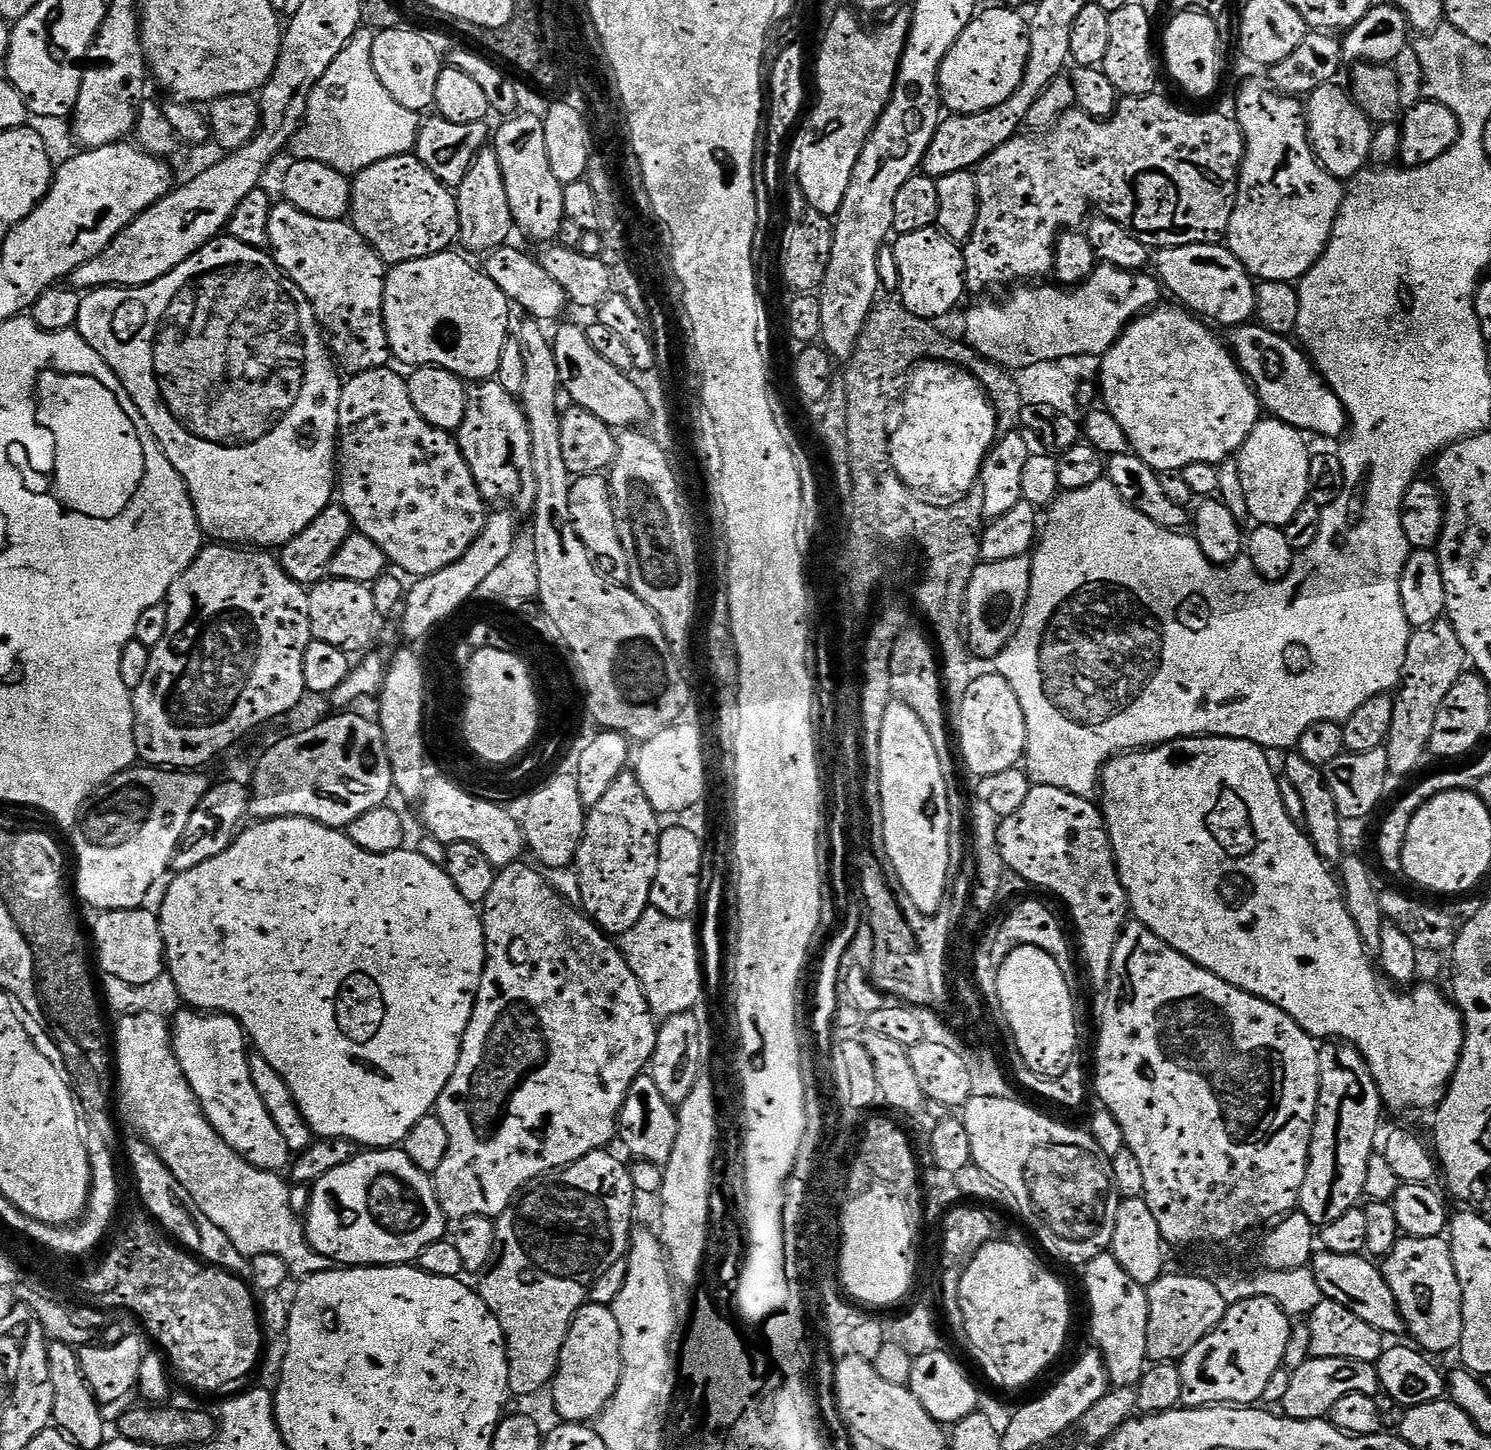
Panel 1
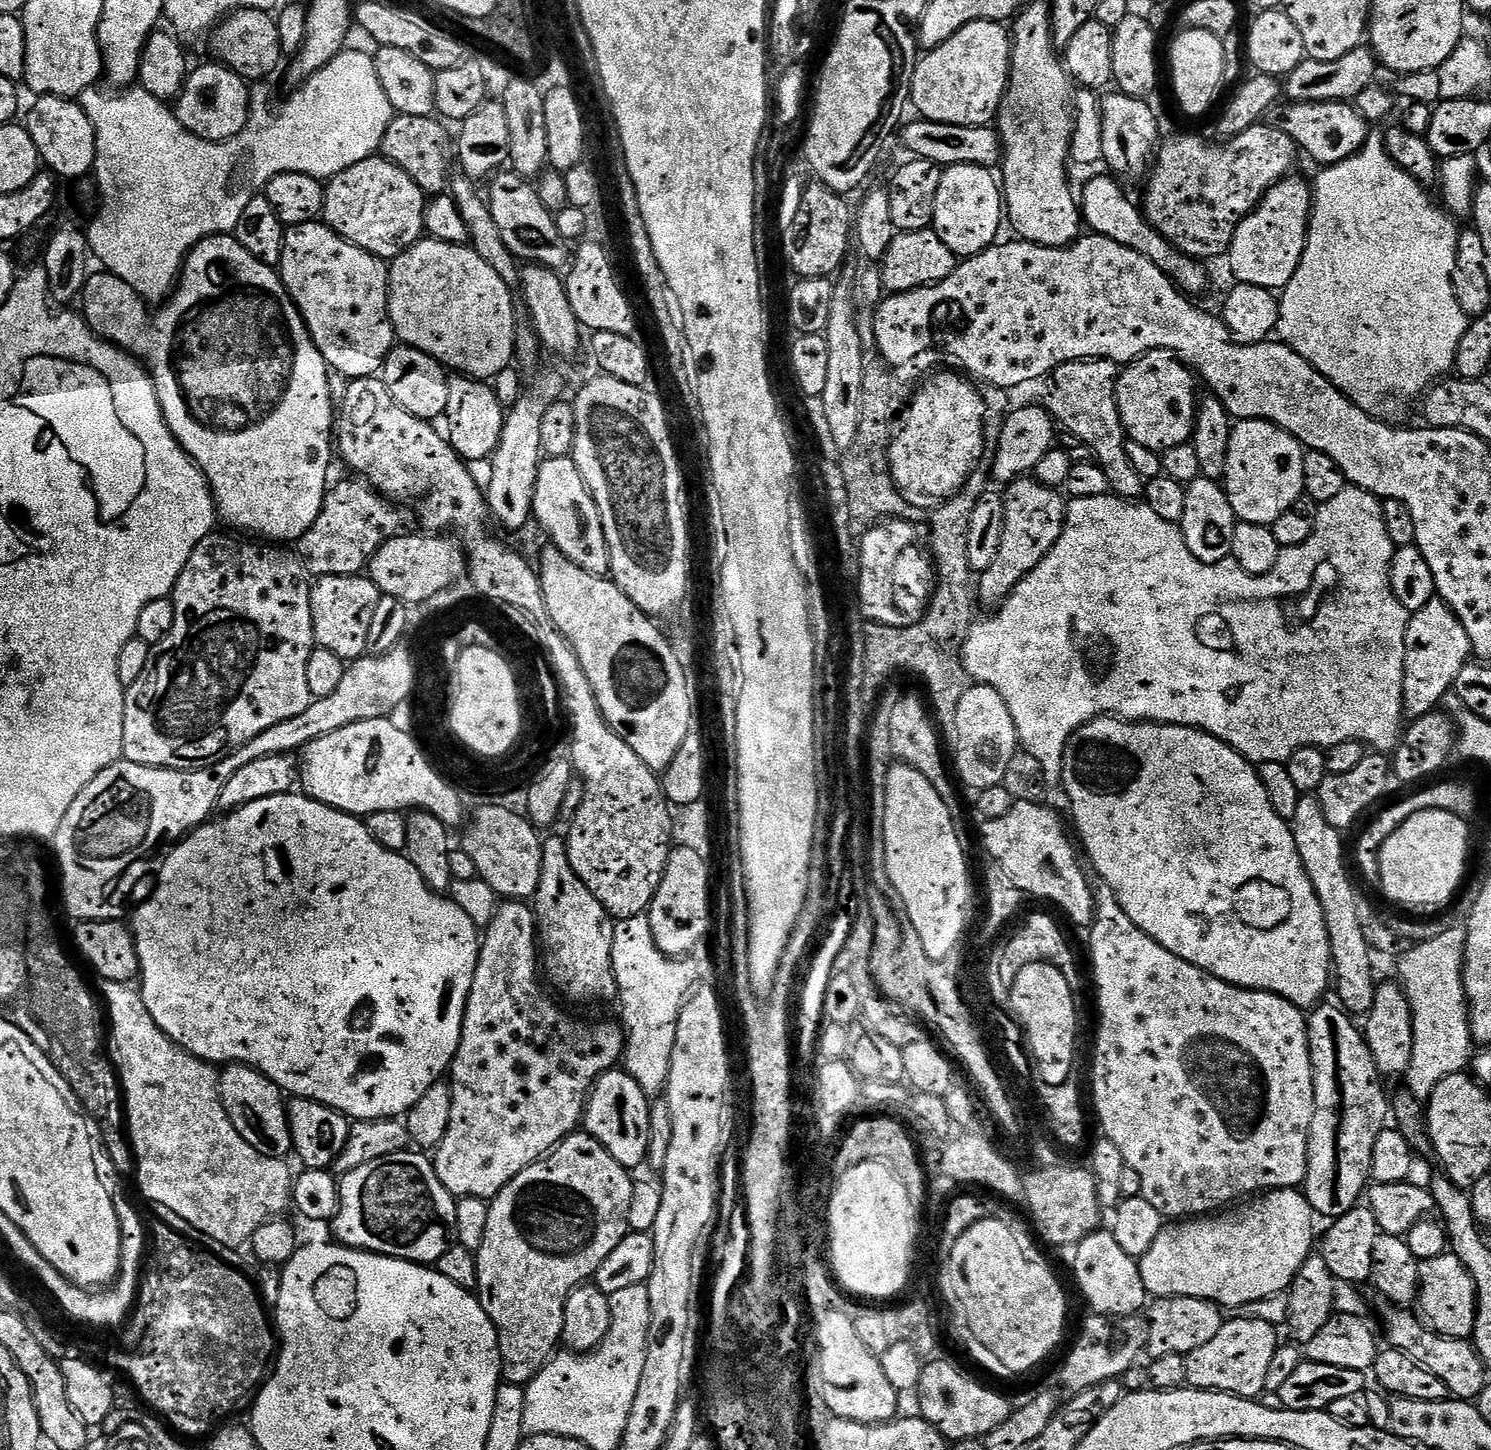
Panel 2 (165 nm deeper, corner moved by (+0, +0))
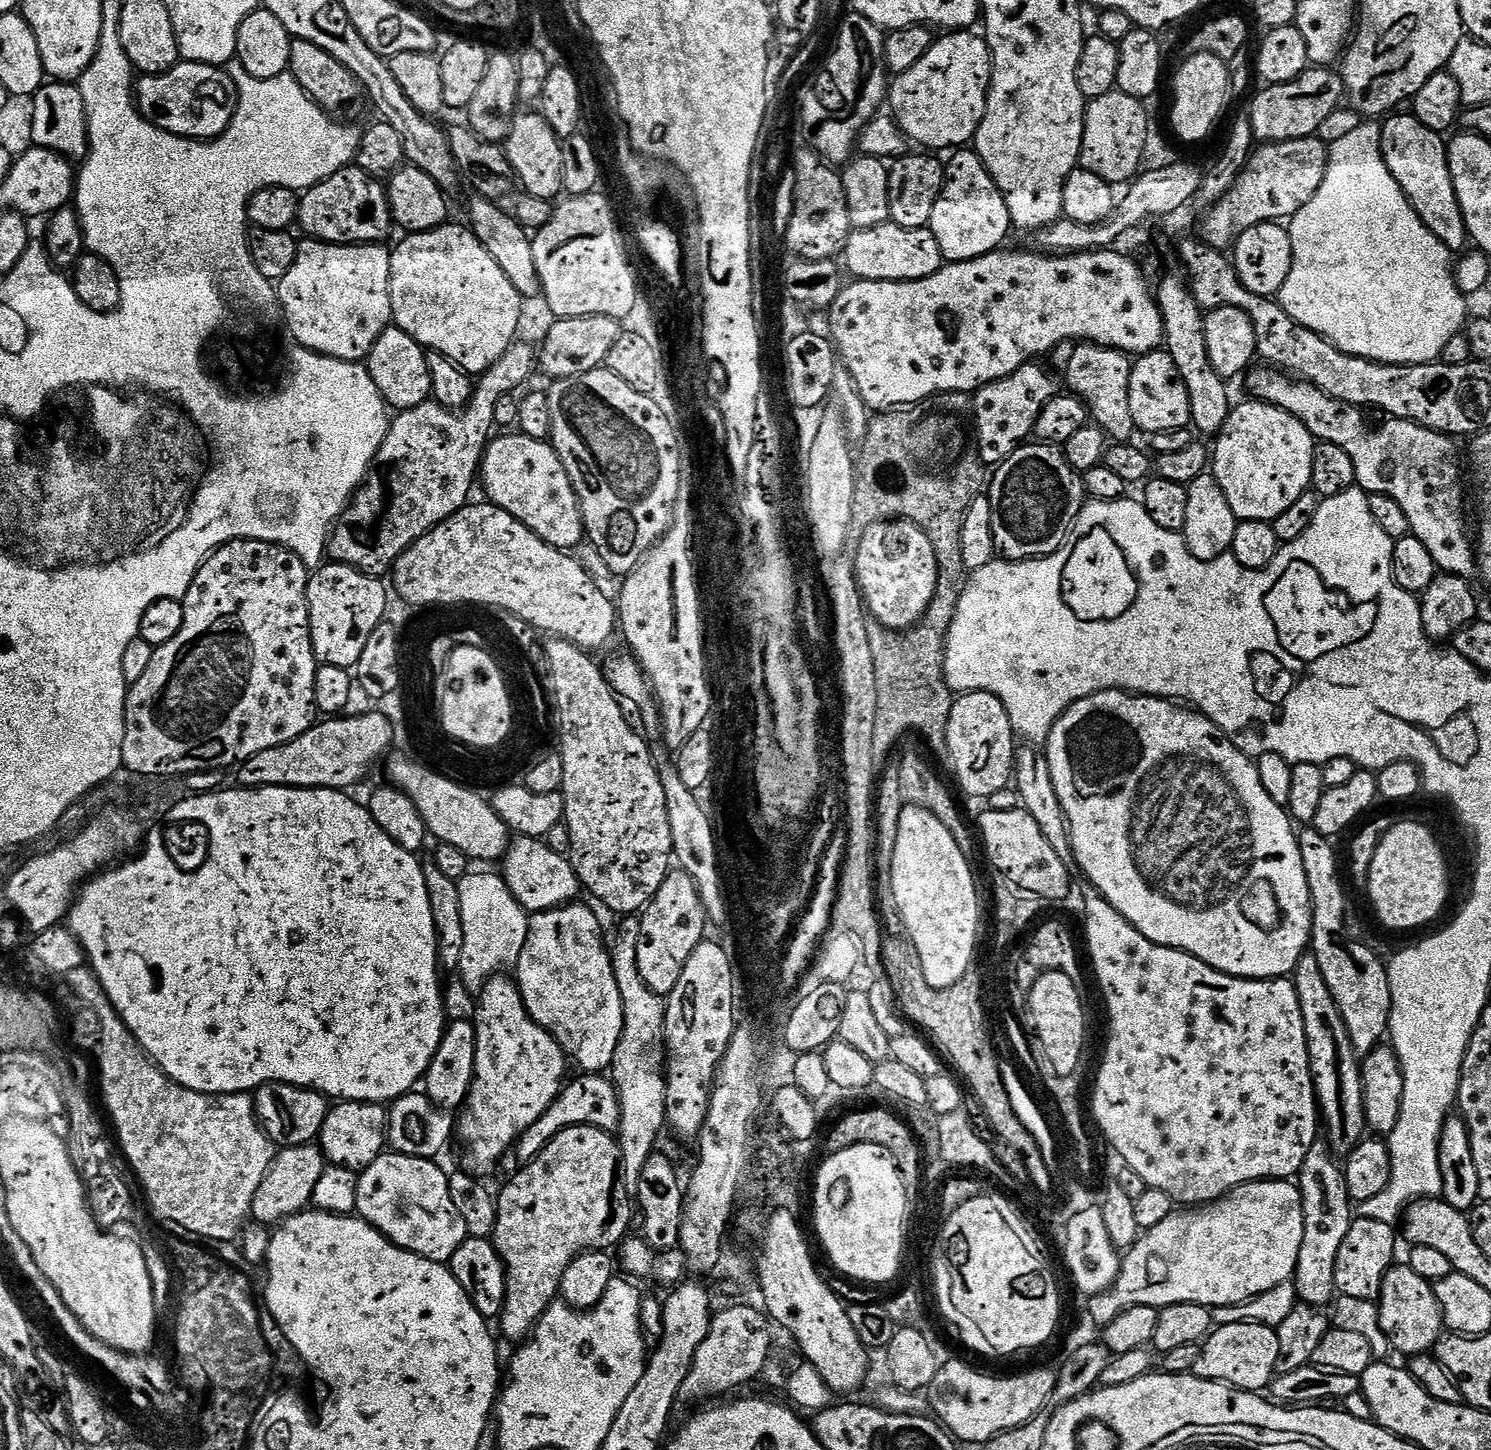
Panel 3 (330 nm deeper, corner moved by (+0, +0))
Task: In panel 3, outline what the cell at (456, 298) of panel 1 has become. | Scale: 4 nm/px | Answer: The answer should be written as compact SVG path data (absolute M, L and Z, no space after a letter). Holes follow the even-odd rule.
M449 222L429 232L413 232L405 235L403 239L404 241L397 248L391 249L390 302L392 303L392 318L395 327L410 334L410 338L417 340L421 348L428 352L442 354L448 361L457 364L466 373L483 374L486 370L490 370L490 366L494 366L494 362L498 362L498 358L502 358L502 354L506 354L509 346L517 343L516 331L520 328L520 315L524 312L525 304L525 301L518 294L518 290L514 290L510 278L506 278L506 274L502 274L502 266L498 266L498 262L494 262L494 258L490 258L490 250L486 250L486 246L482 246L482 242L478 242L472 229L464 224L462 226L455 224L455 222Z

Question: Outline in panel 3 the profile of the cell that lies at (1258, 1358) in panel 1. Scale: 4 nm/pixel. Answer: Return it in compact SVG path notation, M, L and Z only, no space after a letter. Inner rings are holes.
M1221 1324L1213 1327L1203 1341L1194 1372L1204 1380L1219 1380L1233 1388L1259 1393L1267 1389L1277 1375L1279 1353L1275 1328L1268 1328L1265 1324Z

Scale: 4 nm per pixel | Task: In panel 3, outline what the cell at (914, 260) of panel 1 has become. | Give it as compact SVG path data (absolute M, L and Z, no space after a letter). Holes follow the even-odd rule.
M894 223L858 228L846 242L842 264L858 280L921 280L945 263L931 228L903 228Z

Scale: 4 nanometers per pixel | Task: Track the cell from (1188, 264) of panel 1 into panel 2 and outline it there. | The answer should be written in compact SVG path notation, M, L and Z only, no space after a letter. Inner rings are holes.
M1111 175L1096 176L1084 188L1084 193L1079 193L1078 203L1082 213L1082 220L1088 224L1093 233L1098 236L1105 236L1138 254L1142 254L1154 266L1158 266L1167 274L1172 283L1185 294L1192 292L1204 292L1208 288L1208 272L1199 259L1193 258L1179 252L1177 248L1164 239L1151 224L1148 223L1143 211L1132 205L1132 200L1120 189L1121 181ZM1112 179L1112 180L1111 180ZM1120 183L1120 184L1119 184ZM1204 267L1204 268L1203 268Z

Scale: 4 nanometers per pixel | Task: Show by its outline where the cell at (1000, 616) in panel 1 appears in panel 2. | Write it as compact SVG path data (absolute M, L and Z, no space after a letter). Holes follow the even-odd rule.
M1021 478L1007 485L1003 493L1006 510L1006 526L1002 534L1002 547L998 558L978 576L978 600L984 604L999 606L1008 595L1050 554L1050 550L1064 533L1066 500L1057 489L1035 478Z

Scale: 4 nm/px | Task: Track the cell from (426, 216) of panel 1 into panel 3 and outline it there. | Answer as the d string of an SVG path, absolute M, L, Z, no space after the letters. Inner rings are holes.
M355 166L338 170L300 196L298 228L304 231L305 237L322 240L326 244L378 244L387 241L388 231L393 231L394 221L385 185L377 177Z

